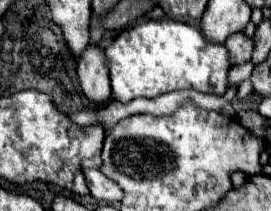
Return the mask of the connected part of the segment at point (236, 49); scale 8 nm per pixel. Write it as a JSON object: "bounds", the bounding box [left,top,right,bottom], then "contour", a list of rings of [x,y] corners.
{"bounds":[225,32,253,64],"contour":[[[235,32],[227,38],[225,46],[229,46],[229,54],[233,58],[233,64],[241,64],[245,60],[251,60],[253,52],[253,38],[249,38],[245,32]]]}

